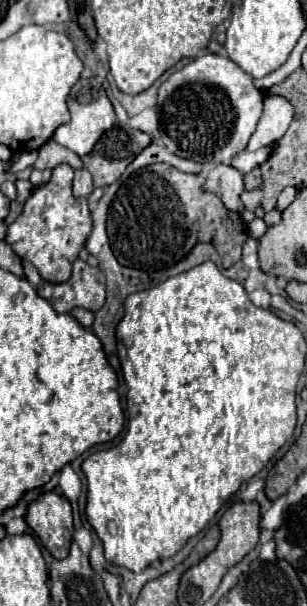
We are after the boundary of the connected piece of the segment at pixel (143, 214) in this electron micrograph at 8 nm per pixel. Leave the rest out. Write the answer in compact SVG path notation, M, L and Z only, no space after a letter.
M167 163L145 165L133 175L129 175L129 179L121 183L109 207L109 217L107 217L107 233L109 233L111 249L117 261L125 267L135 267L143 271L159 271L183 259L197 241L211 241L223 259L223 267L231 267L233 263L237 263L241 259L241 249L249 237L247 225L243 223L239 213L227 211L227 207L223 207L223 201L219 197L205 193L201 189L205 179L207 179L205 169L201 173L183 173Z

